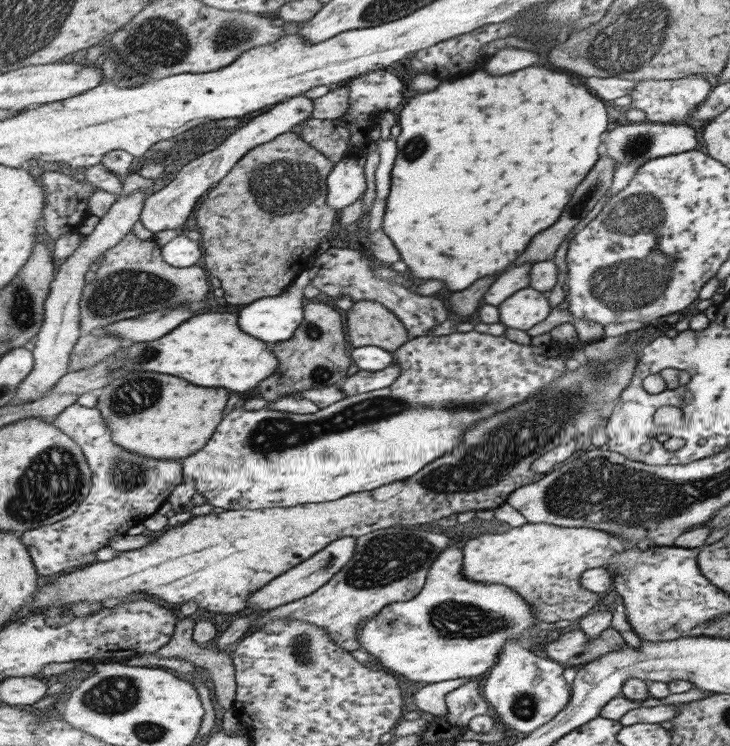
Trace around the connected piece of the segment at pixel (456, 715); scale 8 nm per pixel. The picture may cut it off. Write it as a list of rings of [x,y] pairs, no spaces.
[[[471,679],[445,696],[447,718],[456,727],[465,728],[475,716],[486,715],[489,701],[483,696],[479,680]]]

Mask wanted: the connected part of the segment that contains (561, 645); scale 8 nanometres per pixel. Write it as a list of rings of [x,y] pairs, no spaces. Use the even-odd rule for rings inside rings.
[[[609,627],[599,638],[590,638],[583,629],[563,634],[545,647],[549,659],[562,663],[564,667],[581,667],[623,648],[625,640],[615,628]]]

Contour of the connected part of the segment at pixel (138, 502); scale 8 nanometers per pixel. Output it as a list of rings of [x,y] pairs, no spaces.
[[[72,404],[54,418],[53,424],[82,446],[94,474],[94,485],[88,497],[70,517],[21,535],[38,573],[59,577],[96,563],[95,552],[108,546],[114,536],[139,530],[183,482],[184,464],[181,459],[149,458],[119,446],[96,406],[86,408]]]

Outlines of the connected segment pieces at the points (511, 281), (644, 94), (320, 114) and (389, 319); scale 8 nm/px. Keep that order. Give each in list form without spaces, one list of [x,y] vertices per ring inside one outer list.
[[[537,262],[523,264],[519,268],[503,272],[503,276],[496,280],[495,284],[491,285],[491,290],[488,290],[487,294],[483,297],[484,302],[498,307],[512,294],[515,294],[519,288],[529,287],[530,270],[535,263]]]
[[[691,74],[677,80],[639,80],[631,94],[629,108],[637,108],[645,112],[646,122],[651,123],[675,123],[689,118],[689,112],[705,101],[709,92],[709,84],[699,74]]]
[[[349,86],[332,87],[326,95],[315,99],[315,112],[312,118],[336,121],[345,116],[351,108]]]
[[[353,302],[347,313],[347,328],[353,348],[380,346],[393,352],[410,341],[403,321],[380,302]]]

